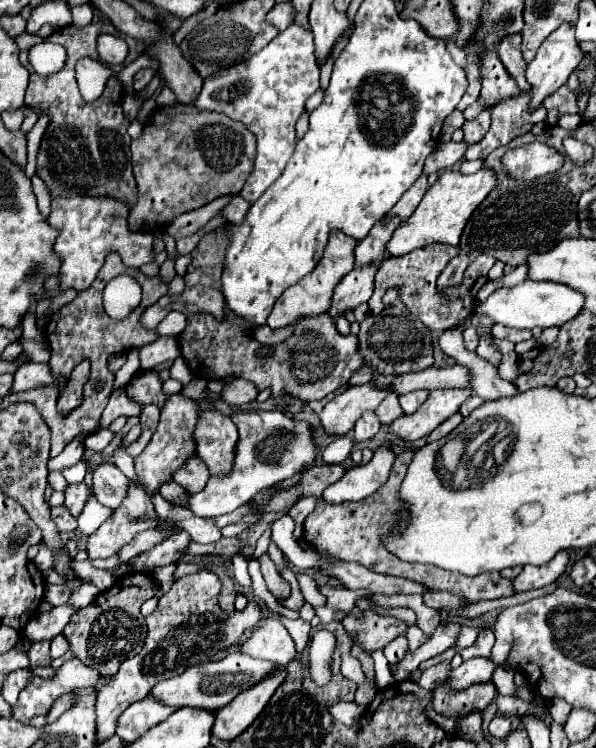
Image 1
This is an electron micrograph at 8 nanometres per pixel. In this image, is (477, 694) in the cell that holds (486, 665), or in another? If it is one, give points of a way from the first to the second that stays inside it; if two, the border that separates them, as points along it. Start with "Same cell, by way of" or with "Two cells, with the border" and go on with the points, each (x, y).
Two cells, with the border (447, 686), (449, 687), (449, 690), (451, 692), (456, 692), (466, 690), (469, 686), (475, 684), (491, 682)

